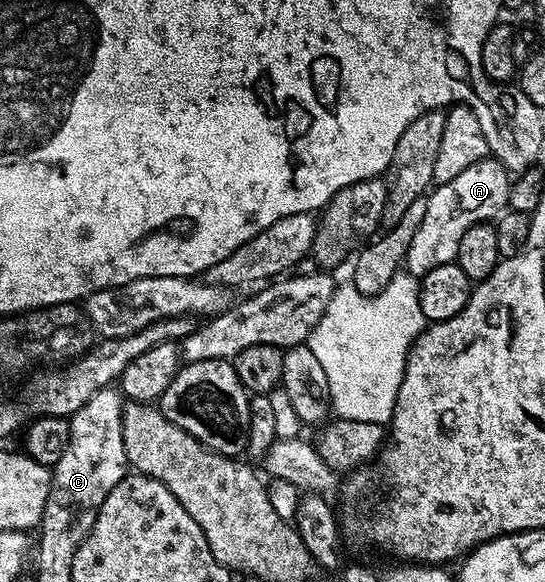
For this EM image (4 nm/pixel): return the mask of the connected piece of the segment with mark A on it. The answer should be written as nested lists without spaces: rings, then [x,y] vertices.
[[[493,157],[476,161],[452,181],[439,183],[429,192],[428,213],[424,216],[412,243],[408,246],[404,267],[409,274],[421,277],[436,269],[436,265],[455,262],[460,249],[460,237],[472,225],[485,223],[503,214],[509,201],[511,172]]]

